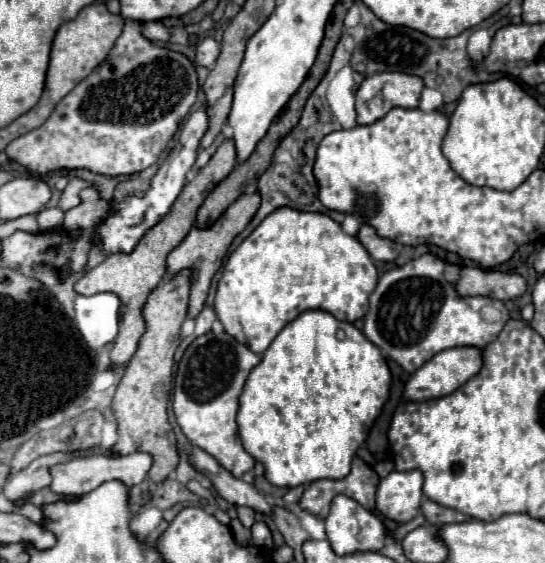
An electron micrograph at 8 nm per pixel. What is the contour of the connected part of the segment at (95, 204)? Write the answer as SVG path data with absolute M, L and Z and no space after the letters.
M89 186L81 190L81 204L65 212L63 226L67 230L77 230L81 226L95 226L113 212L113 202L103 200L97 186Z

